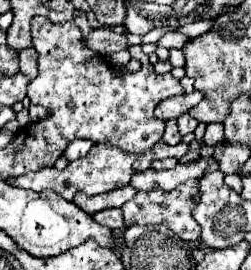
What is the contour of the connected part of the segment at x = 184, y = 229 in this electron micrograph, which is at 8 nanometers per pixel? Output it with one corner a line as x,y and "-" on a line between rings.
188,179
186,183
178,185
174,191
150,191
150,193
136,193
134,199
122,205
124,223
128,225
150,225
150,223
164,223
168,229
172,229
182,241
198,241
200,239
200,227
192,219
194,203
200,199
200,181

